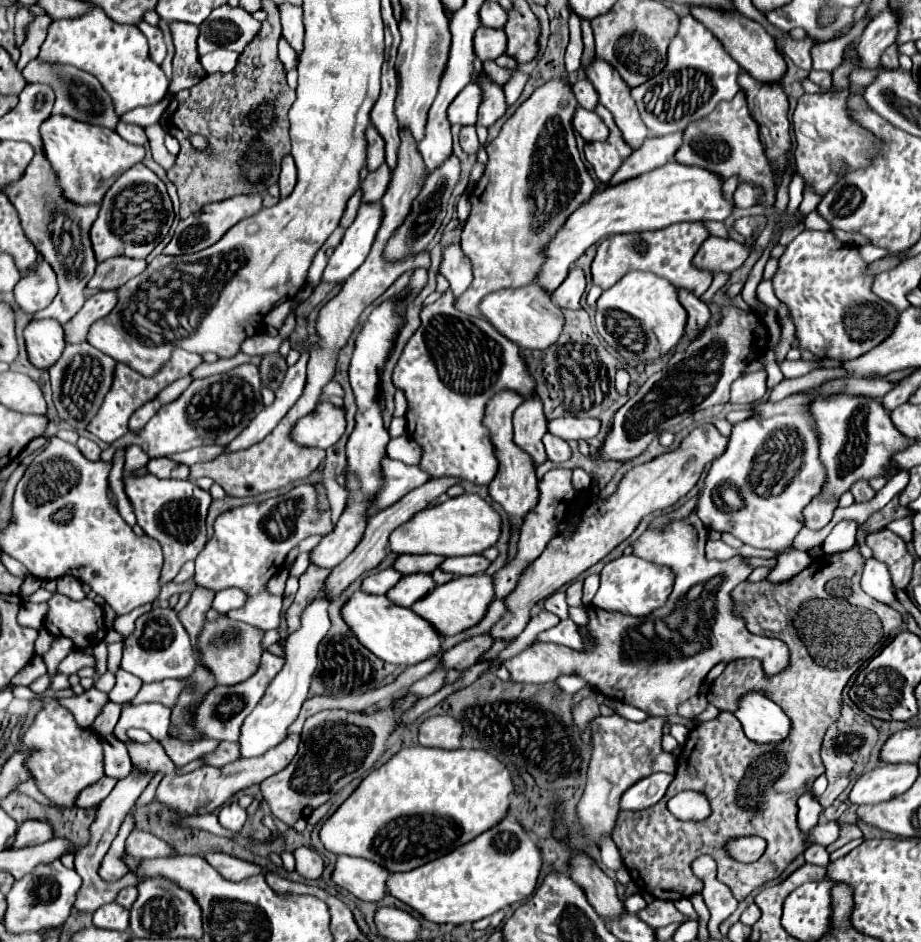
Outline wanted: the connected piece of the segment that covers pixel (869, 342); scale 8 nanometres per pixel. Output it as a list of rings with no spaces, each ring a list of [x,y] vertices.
[[[802,231],[784,251],[780,257],[782,267],[776,271],[772,283],[776,297],[788,305],[794,325],[796,325],[796,337],[800,339],[800,345],[810,349],[818,357],[830,357],[830,359],[858,359],[860,355],[872,351],[878,347],[890,333],[894,331],[898,323],[898,309],[886,301],[882,301],[872,291],[874,275],[868,273],[868,263],[860,257],[858,247],[842,243],[834,231]]]

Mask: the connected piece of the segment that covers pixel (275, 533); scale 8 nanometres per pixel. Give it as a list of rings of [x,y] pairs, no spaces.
[[[302,483],[288,493],[266,499],[260,505],[244,505],[222,513],[214,523],[214,537],[206,543],[206,547],[196,557],[196,585],[210,587],[214,591],[222,591],[226,587],[240,587],[246,591],[248,601],[238,610],[227,613],[228,617],[242,621],[260,629],[272,631],[280,623],[282,597],[272,597],[266,593],[266,583],[272,575],[276,575],[290,549],[294,549],[300,541],[310,535],[332,533],[334,523],[330,519],[330,507],[320,509],[318,489],[314,483]]]

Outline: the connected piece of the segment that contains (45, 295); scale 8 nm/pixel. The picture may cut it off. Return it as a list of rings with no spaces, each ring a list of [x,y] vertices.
[[[40,261],[32,265],[16,283],[14,287],[14,297],[16,303],[26,311],[26,313],[36,313],[42,311],[52,303],[52,299],[58,293],[58,283],[56,283],[56,273],[50,267],[50,263]]]

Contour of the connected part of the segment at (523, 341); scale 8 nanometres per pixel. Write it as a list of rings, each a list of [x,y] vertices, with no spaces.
[[[538,285],[488,293],[480,301],[480,313],[486,321],[490,321],[496,331],[500,331],[520,349],[546,349],[546,345],[552,345],[558,339],[558,333],[564,325],[560,307],[554,305],[550,295],[544,289],[538,289]]]

